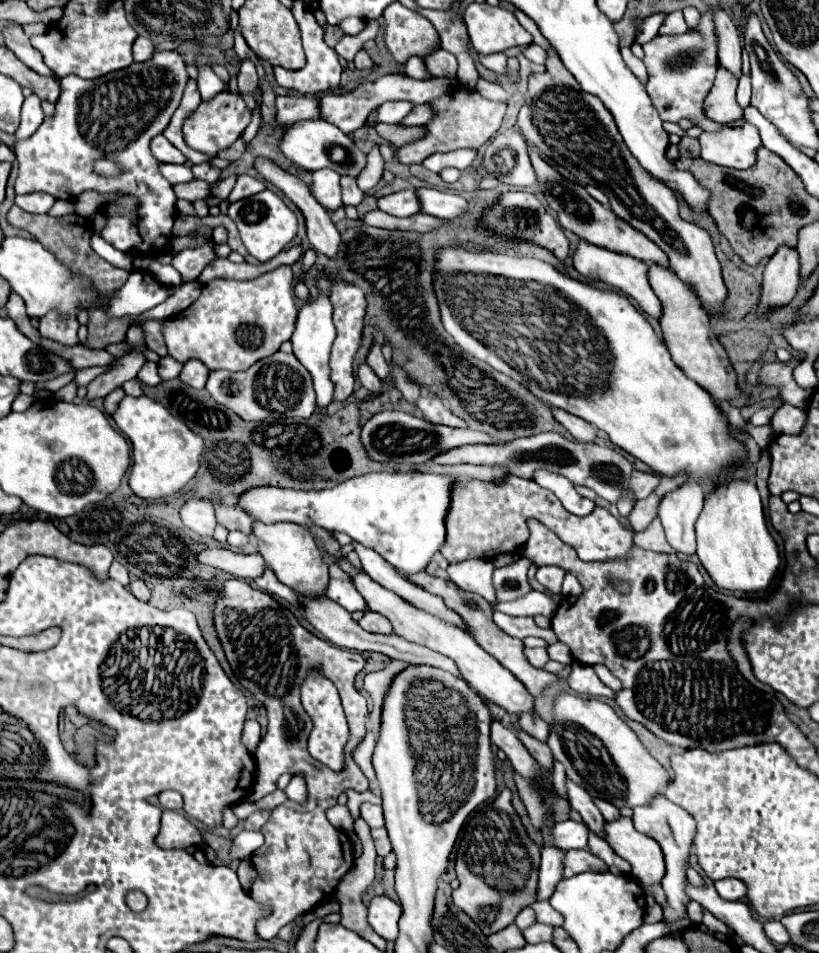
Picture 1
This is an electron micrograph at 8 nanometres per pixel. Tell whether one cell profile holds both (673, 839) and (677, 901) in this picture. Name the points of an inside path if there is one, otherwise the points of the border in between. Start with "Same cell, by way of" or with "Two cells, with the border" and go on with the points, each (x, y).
Same cell, by way of (675, 869)

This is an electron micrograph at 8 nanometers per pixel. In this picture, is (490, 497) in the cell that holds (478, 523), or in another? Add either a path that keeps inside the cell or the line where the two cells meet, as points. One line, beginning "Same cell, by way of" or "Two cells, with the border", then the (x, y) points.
Same cell, by way of (480, 508)

